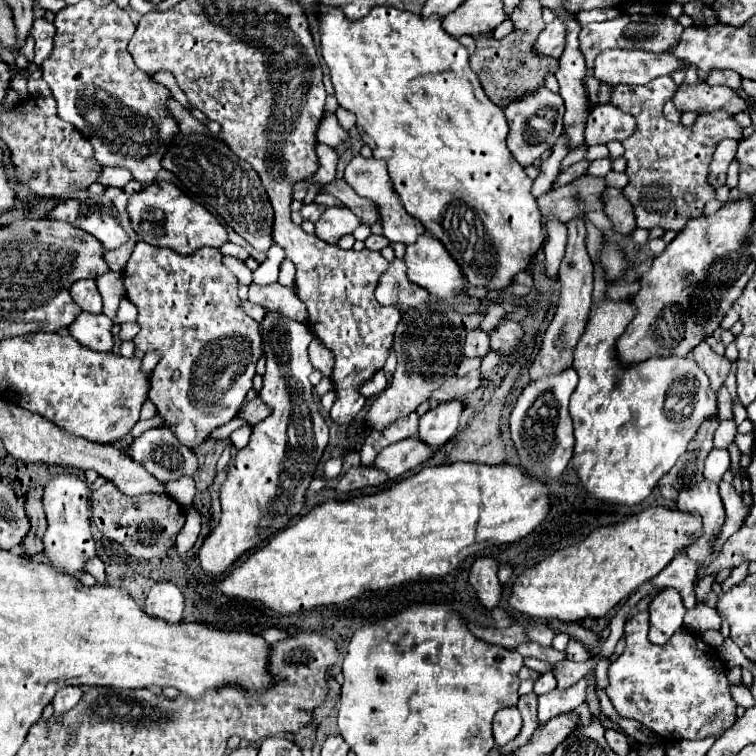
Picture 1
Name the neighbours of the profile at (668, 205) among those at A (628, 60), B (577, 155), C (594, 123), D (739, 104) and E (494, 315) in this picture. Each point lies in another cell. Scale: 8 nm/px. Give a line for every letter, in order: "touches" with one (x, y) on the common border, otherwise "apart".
A: touches (643, 83)
B: apart
C: touches (626, 113)
D: touches (715, 111)
E: apart

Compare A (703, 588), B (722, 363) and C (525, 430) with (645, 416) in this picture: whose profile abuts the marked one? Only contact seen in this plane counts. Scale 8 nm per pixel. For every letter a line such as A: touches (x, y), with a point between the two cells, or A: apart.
A: apart
B: touches (704, 373)
C: touches (570, 414)

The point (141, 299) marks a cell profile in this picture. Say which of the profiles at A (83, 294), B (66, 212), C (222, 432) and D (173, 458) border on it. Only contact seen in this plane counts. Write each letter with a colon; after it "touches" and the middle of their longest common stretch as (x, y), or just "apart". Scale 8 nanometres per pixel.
A: apart
B: apart
C: touches (219, 425)
D: touches (178, 438)

